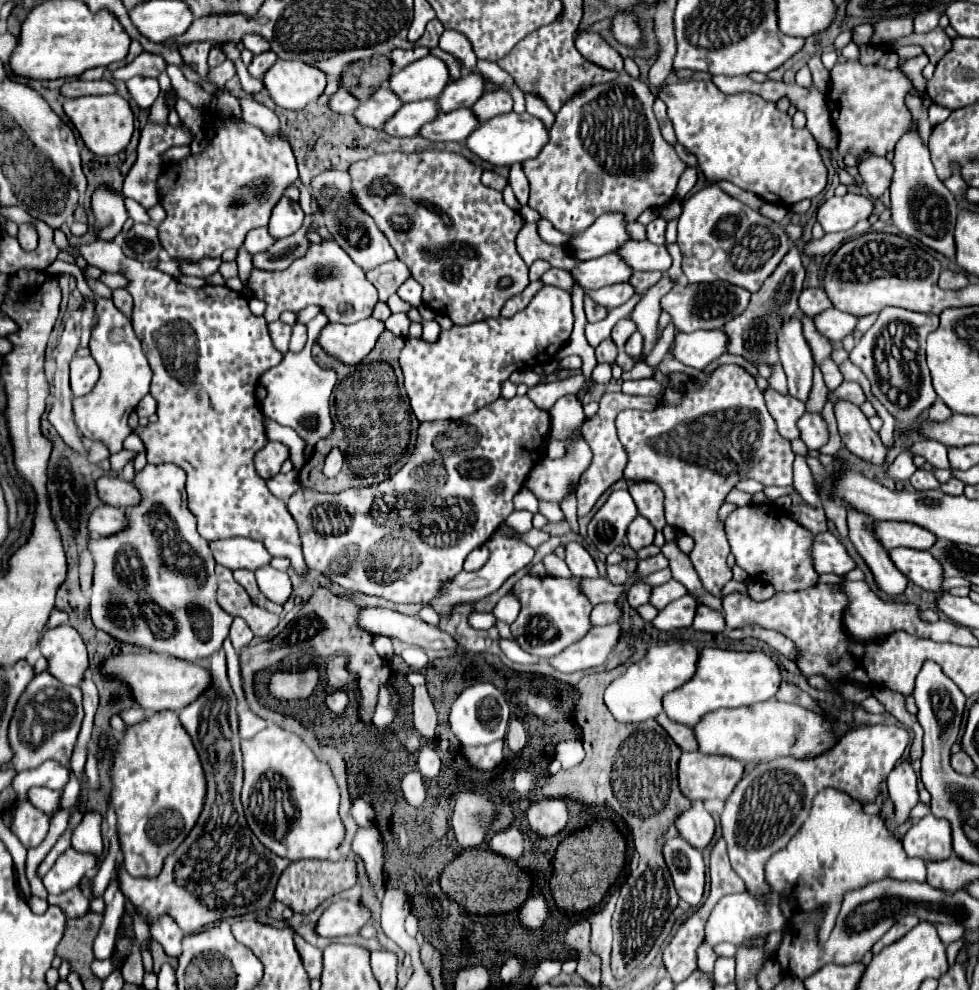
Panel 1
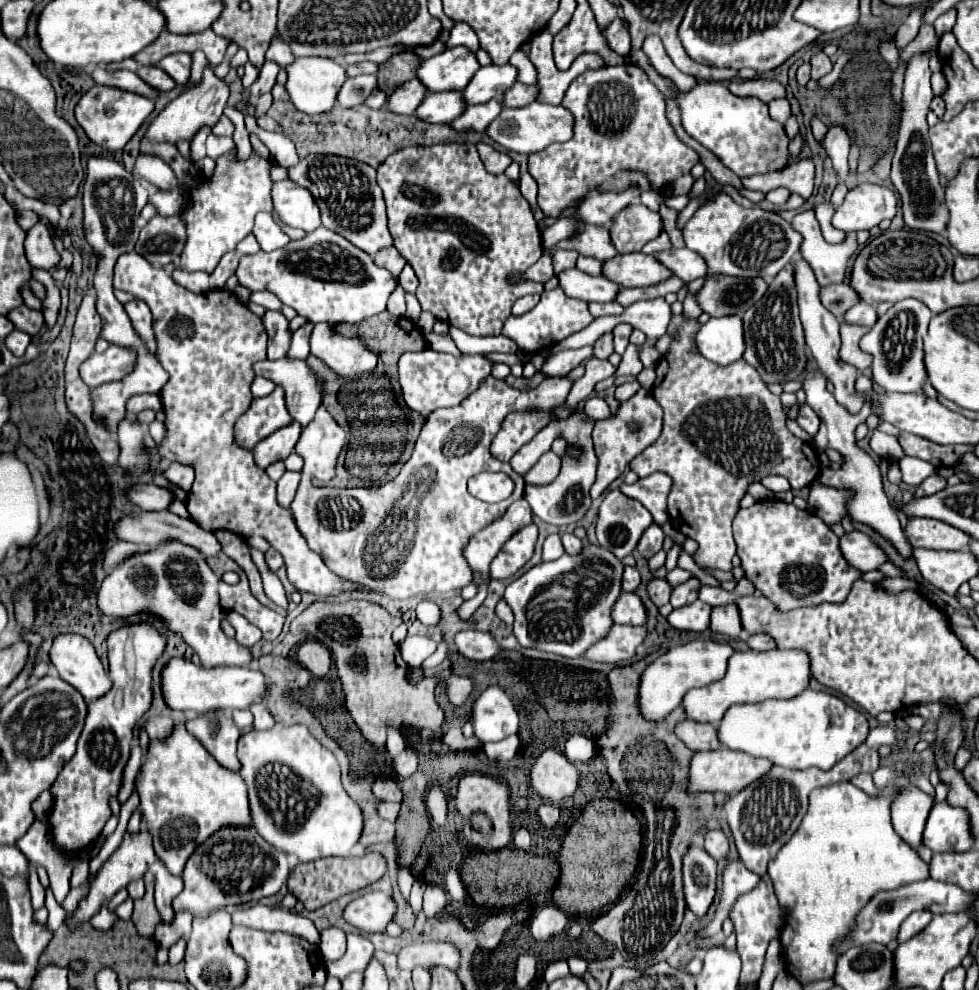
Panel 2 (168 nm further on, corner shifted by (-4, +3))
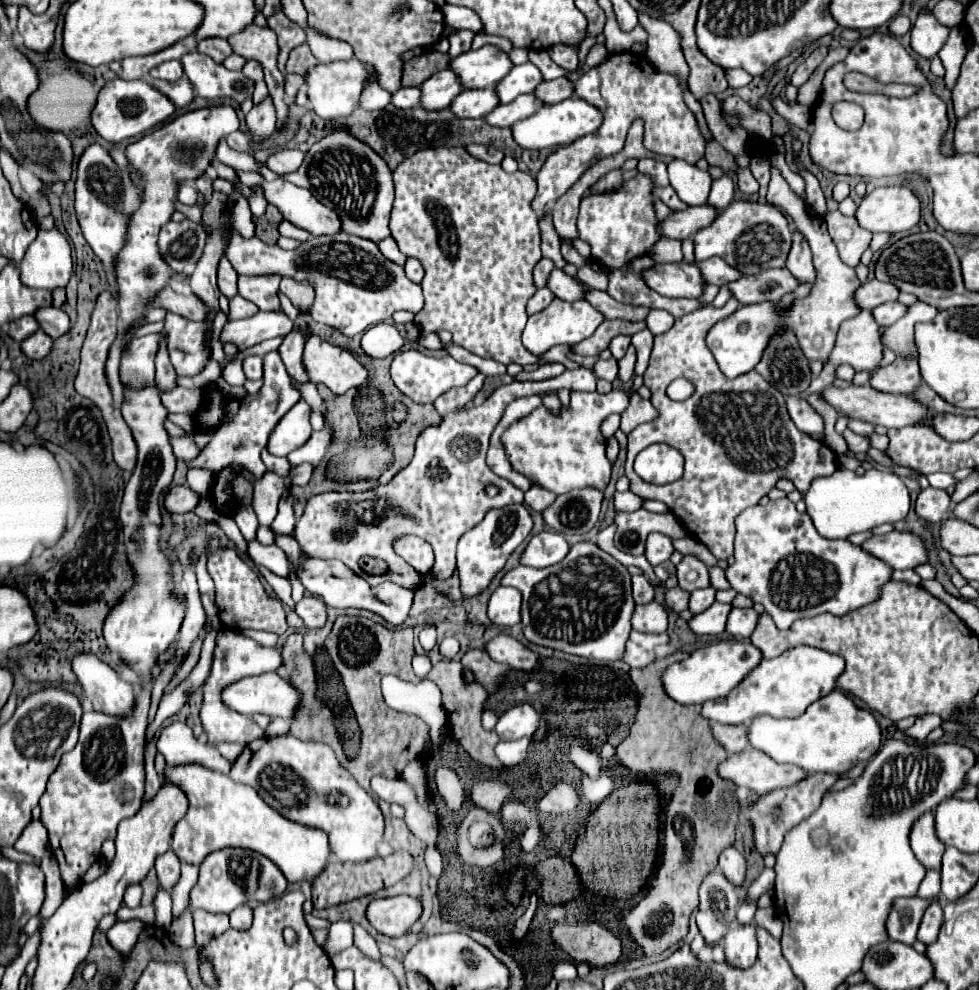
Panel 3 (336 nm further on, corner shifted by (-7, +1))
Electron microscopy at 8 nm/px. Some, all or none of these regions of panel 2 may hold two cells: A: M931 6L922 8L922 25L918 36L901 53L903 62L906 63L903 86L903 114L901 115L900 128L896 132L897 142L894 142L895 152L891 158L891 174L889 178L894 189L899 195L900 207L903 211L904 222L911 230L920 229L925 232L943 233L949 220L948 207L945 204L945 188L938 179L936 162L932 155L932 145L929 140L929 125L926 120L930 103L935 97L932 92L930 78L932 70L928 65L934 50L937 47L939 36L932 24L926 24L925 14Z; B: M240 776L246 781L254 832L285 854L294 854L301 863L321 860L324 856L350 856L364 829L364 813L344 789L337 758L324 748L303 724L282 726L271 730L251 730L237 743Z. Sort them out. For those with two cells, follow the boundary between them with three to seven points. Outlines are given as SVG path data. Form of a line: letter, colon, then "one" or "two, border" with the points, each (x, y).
A: two, border (931, 51), (918, 51), (906, 64)
B: one

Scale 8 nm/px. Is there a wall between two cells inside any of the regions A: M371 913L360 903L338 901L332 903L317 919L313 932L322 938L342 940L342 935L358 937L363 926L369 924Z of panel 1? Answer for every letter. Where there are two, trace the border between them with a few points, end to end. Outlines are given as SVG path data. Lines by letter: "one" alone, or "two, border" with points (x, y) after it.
A: one

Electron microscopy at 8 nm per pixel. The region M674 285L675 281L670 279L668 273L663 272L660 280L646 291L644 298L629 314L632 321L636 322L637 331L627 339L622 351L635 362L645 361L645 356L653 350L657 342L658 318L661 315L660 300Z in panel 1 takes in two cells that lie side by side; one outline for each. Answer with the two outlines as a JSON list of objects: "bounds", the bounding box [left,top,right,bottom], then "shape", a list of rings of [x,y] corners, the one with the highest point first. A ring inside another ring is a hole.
[{"bounds":[629,273,675,356],"shape":[[[668,273],[663,276],[653,287],[646,291],[644,298],[637,303],[634,311],[629,314],[632,321],[636,322],[637,331],[644,336],[645,356],[650,354],[657,342],[656,332],[659,326],[658,318],[661,315],[660,300],[674,287],[675,281],[670,279]]]},{"bounds":[622,331,645,362],"shape":[[[636,331],[629,337],[629,339],[627,339],[622,351],[626,352],[626,355],[629,355],[629,357],[631,357],[632,360],[635,360],[635,362],[642,362],[645,361],[644,349],[644,336],[642,336],[640,331]]]}]

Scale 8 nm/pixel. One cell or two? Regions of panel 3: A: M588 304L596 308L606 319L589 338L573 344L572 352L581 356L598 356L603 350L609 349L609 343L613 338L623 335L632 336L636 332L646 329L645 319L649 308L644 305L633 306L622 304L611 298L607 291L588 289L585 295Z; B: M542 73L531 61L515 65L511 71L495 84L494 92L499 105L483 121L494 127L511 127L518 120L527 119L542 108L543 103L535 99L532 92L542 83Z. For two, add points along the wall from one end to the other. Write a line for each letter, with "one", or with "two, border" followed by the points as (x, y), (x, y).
A: two, border (606, 319), (620, 318), (643, 321)
B: two, border (531, 93), (523, 93), (510, 101), (499, 103)

